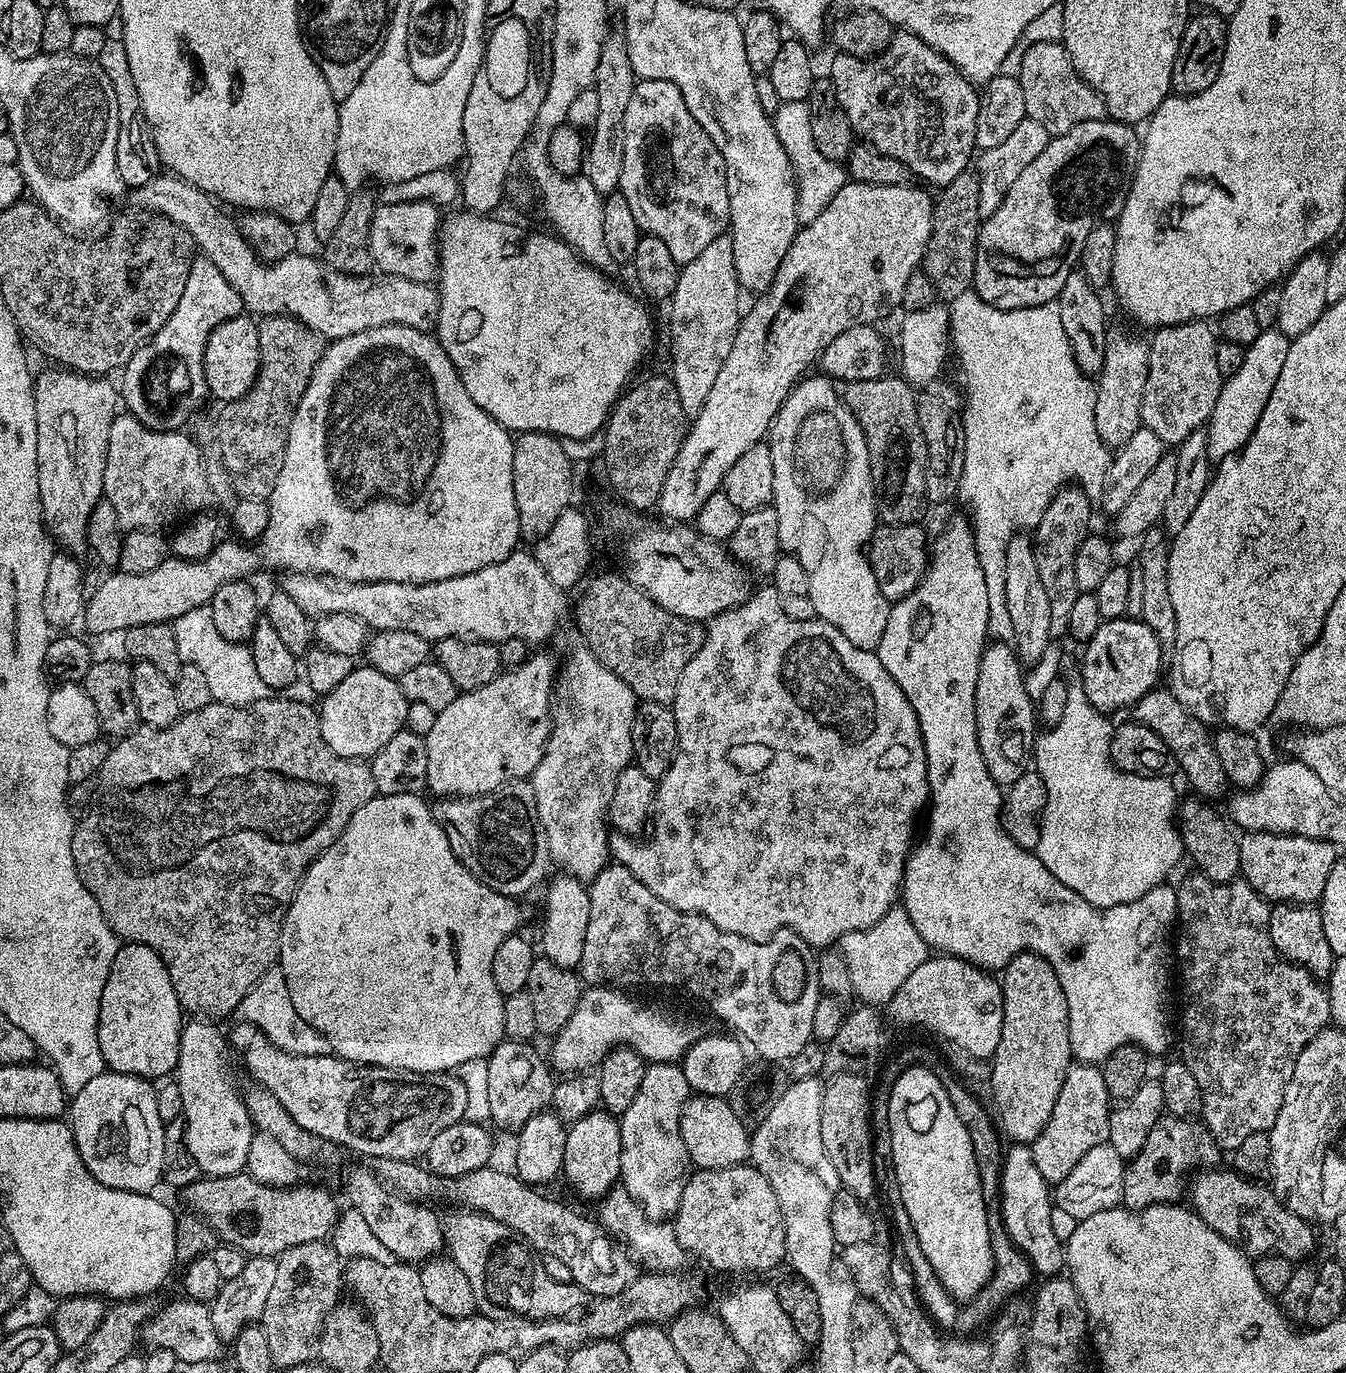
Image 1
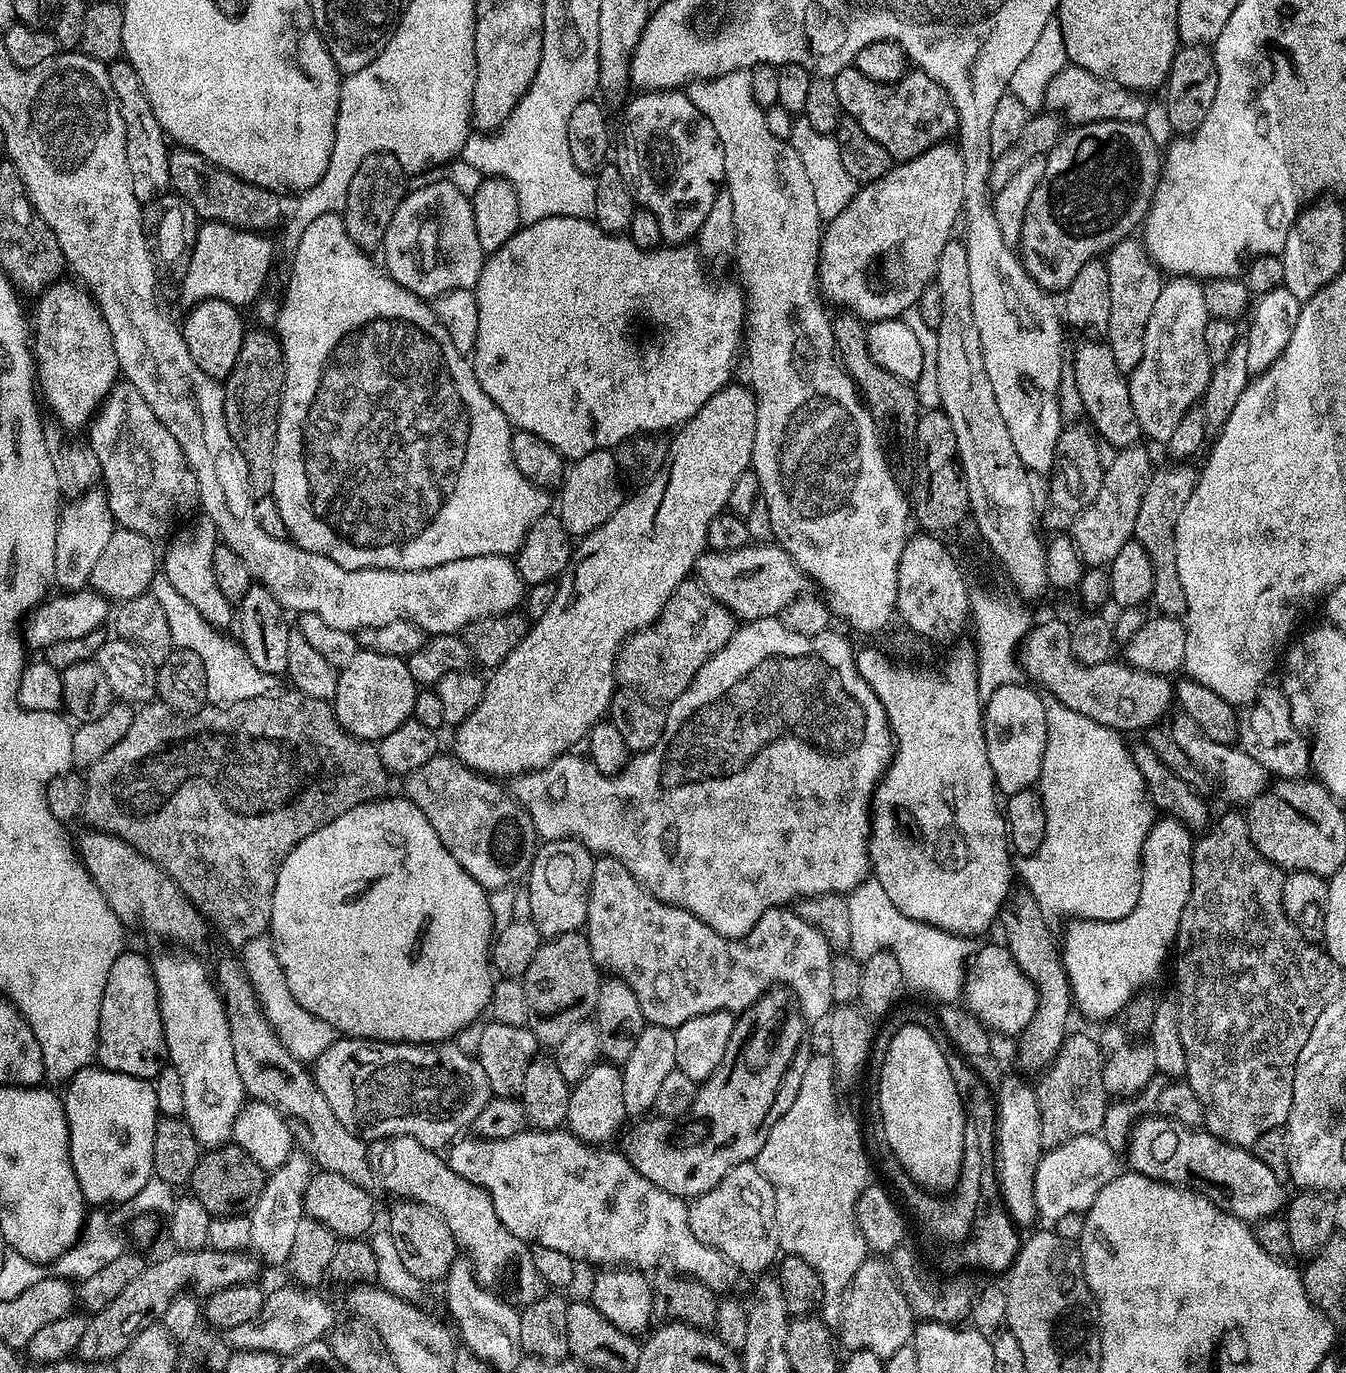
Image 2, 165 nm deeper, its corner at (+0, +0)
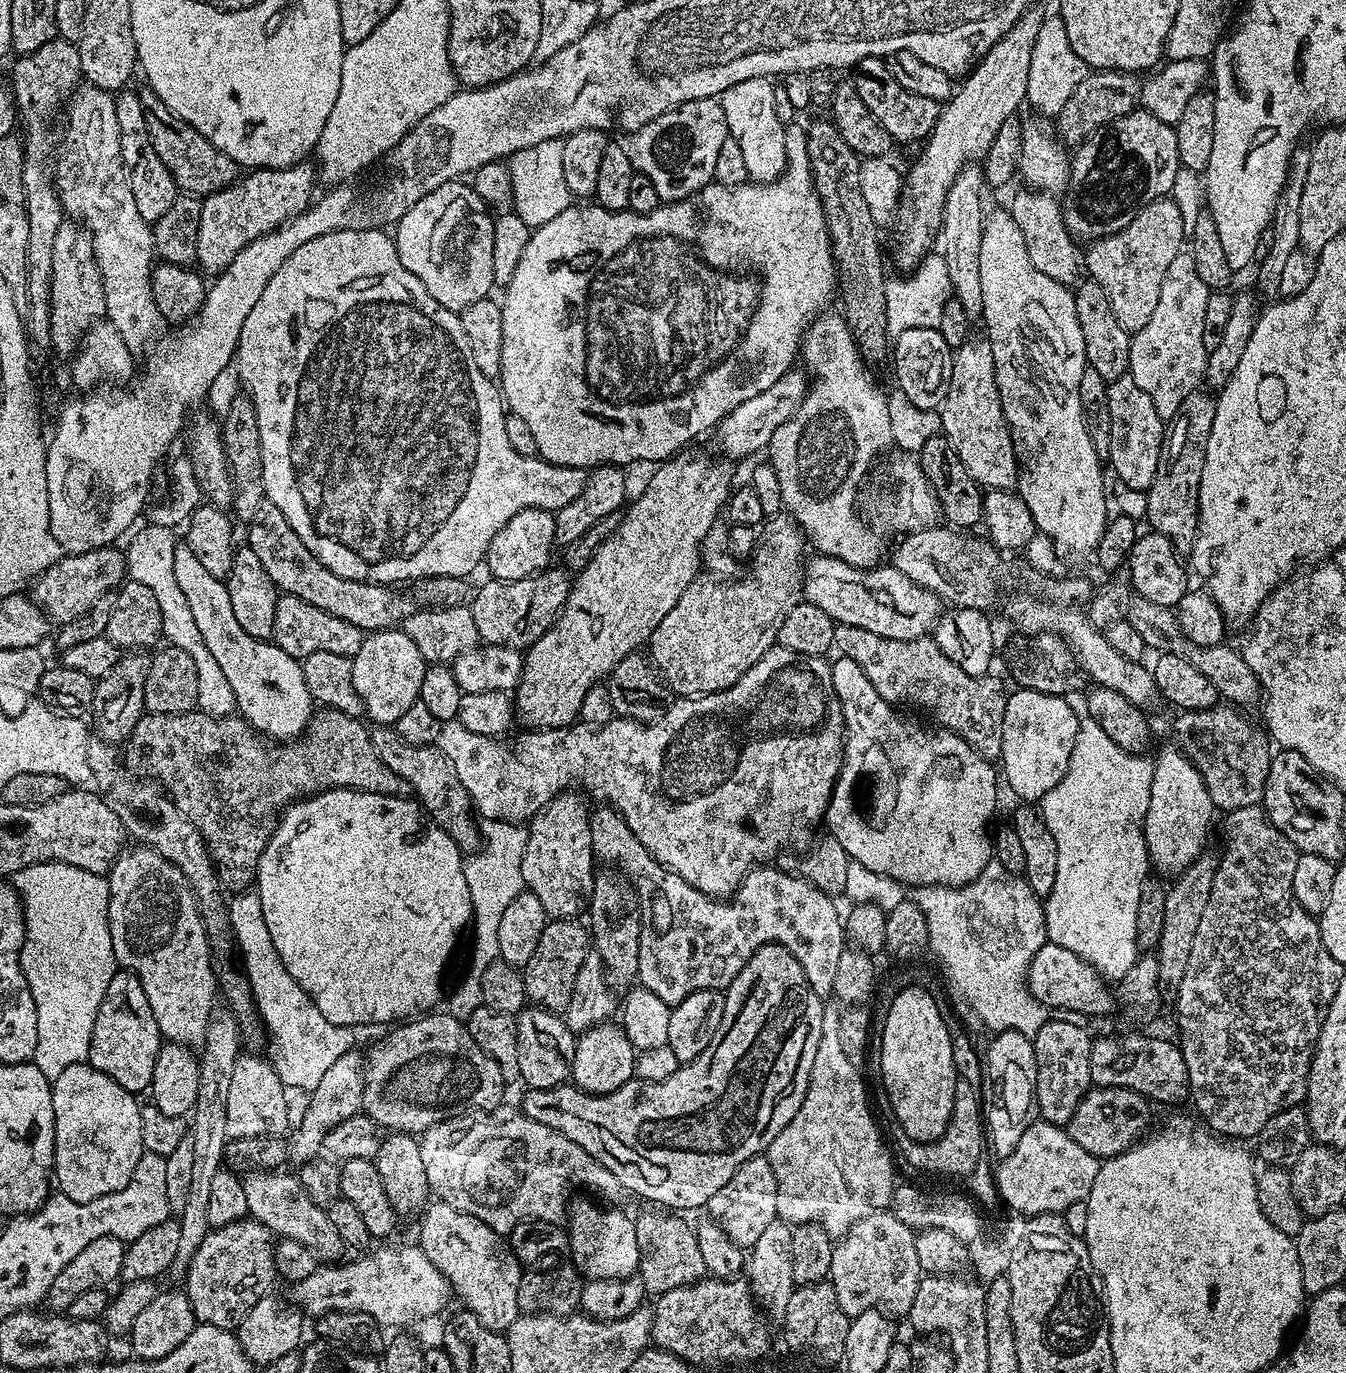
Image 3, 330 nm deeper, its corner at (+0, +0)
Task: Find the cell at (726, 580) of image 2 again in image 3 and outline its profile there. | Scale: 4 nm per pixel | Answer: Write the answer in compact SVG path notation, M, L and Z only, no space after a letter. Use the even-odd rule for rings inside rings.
M819 554L813 557L804 564L803 599L818 606L818 610L826 610L837 624L858 626L862 630L870 630L870 634L882 634L882 638L895 640L919 640L935 629L942 611L941 598L926 588L920 588L904 574L895 573L896 593L883 592L888 576L881 570L871 573L871 584L861 569L838 558Z

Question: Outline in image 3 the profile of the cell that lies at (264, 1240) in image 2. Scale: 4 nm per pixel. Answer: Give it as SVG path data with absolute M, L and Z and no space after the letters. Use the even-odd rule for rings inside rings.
M353 1050L342 1054L330 1070L326 1070L325 1076L318 1081L318 1086L311 1089L308 1105L304 1108L304 1117L300 1120L300 1125L296 1129L291 1129L290 1143L288 1146L289 1157L293 1161L307 1162L317 1159L324 1148L326 1134L338 1122L346 1118L357 1115L364 1106L364 1065L365 1057L358 1054L359 1051Z

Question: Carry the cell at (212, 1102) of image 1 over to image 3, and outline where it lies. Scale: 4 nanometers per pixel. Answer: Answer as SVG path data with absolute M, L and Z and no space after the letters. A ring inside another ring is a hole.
M125 847L106 876L106 919L110 922L115 963L123 971L135 974L138 982L142 982L142 990L146 990L146 999L150 1001L150 1010L154 1010L154 1022L158 1022L161 1037L173 1044L199 1049L208 1039L208 1027L217 1007L218 972L214 967L212 947L208 944L202 914L190 882L186 882L186 874L182 874L174 862L164 858L154 848Z

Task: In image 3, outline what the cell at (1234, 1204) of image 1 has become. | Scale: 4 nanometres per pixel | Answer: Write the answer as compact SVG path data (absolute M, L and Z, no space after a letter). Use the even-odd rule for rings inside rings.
M1093 1086L1088 1089L1082 1102L1078 1102L1078 1110L1074 1110L1066 1131L1070 1138L1074 1138L1074 1142L1078 1142L1078 1146L1082 1146L1082 1150L1098 1158L1117 1156L1131 1148L1149 1131L1152 1112L1148 1108L1151 1108L1150 1101L1134 1090Z

